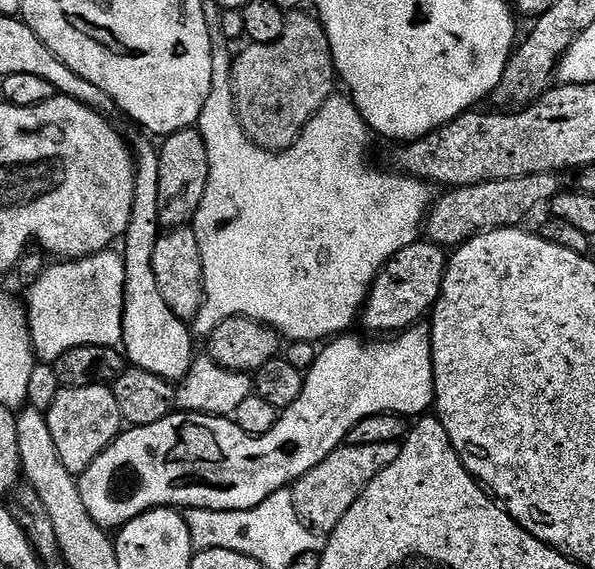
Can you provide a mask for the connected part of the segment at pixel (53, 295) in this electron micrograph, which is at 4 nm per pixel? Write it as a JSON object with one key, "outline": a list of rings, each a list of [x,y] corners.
{"outline":[[[110,248],[88,258],[61,260],[45,270],[33,282],[27,297],[29,331],[33,353],[42,363],[52,364],[63,352],[80,346],[117,346],[123,332],[123,300],[125,299],[125,269],[120,253]]]}

